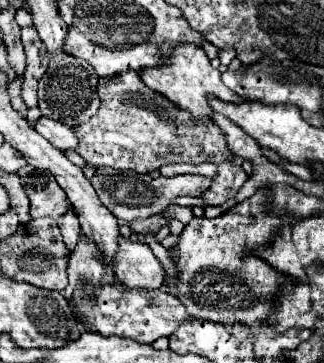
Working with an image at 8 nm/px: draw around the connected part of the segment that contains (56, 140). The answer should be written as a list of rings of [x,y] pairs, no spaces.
[[[41,116],[41,118],[33,124],[33,128],[35,128],[39,134],[43,134],[55,148],[59,148],[59,150],[75,150],[77,136],[75,136],[75,132],[73,132],[71,128],[67,128],[65,124],[59,124],[59,122],[51,120],[51,118]]]

